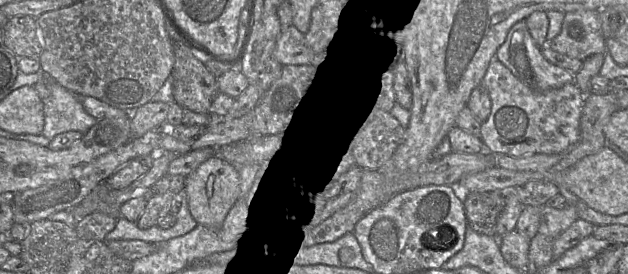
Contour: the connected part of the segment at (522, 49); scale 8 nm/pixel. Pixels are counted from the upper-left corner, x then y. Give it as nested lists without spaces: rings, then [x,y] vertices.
[[[525,20],[517,22],[511,27],[504,43],[497,49],[495,59],[506,66],[522,83],[536,92],[546,92],[560,88],[567,83],[574,83],[574,74],[545,59],[542,48],[534,42]]]

